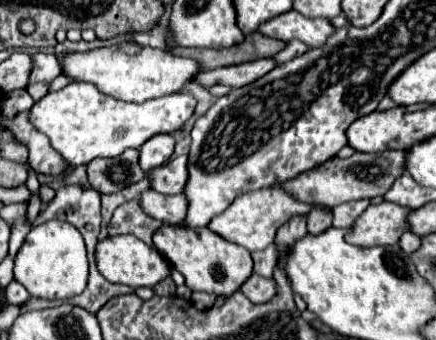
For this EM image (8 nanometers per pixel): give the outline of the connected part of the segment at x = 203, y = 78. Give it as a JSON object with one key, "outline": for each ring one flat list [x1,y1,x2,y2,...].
{"outline":[[260,58,260,60,244,62,238,66,226,66,226,68,216,68,216,70,208,70,208,72,198,72,198,76,194,76,192,82,200,84,204,88,210,88,216,82,222,82,232,88,242,88,242,86,258,80,266,72,270,72,274,66,276,66,274,60]]}

